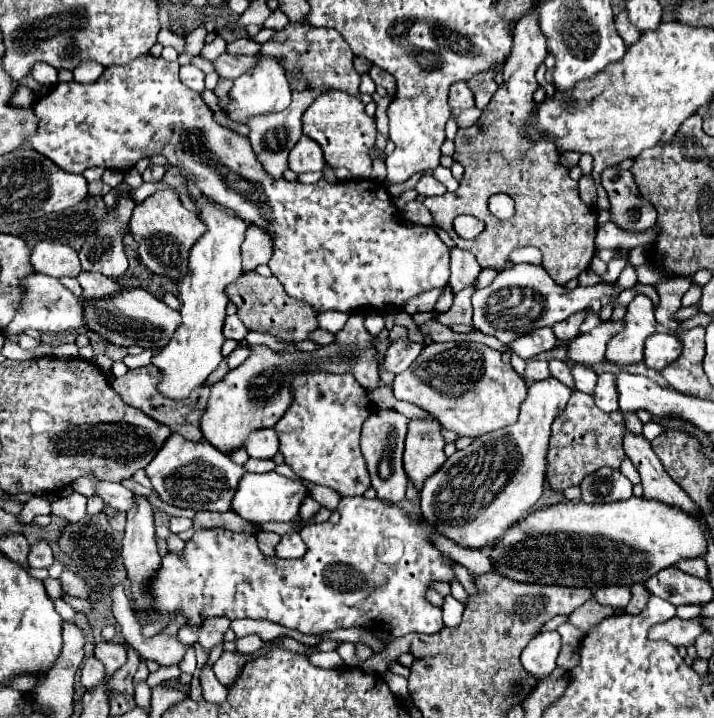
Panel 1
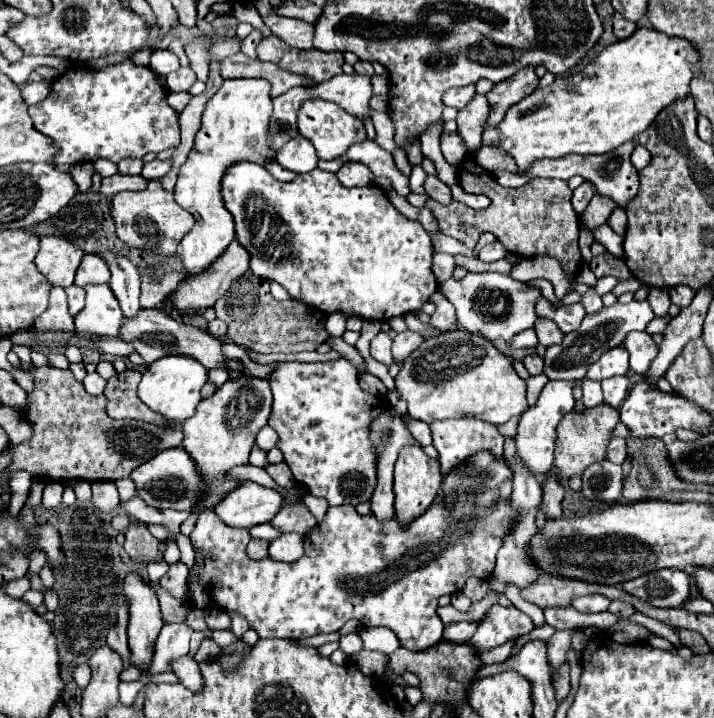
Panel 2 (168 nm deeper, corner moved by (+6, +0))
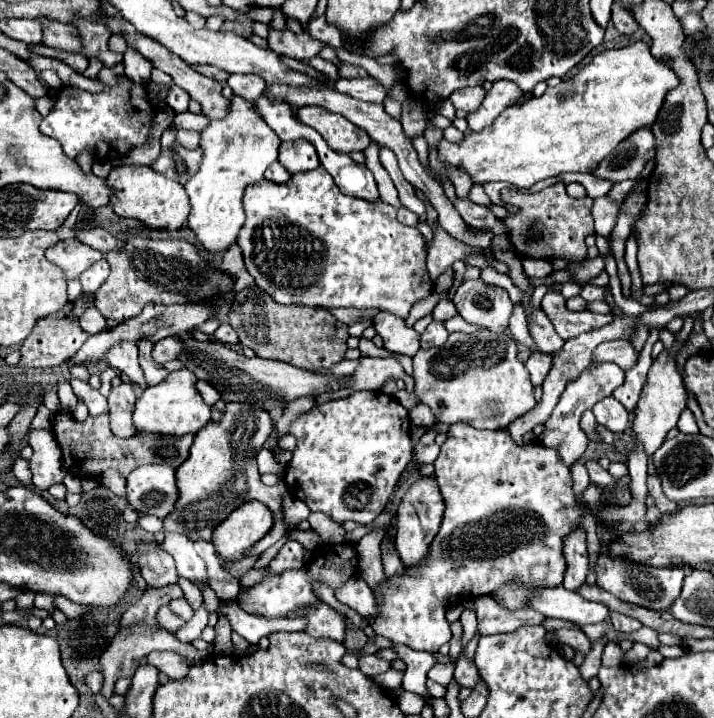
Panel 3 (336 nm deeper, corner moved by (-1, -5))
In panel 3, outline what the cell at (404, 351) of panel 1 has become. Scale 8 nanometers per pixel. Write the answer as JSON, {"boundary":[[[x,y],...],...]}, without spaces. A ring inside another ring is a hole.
{"boundary":[[[433,321],[425,333],[421,335],[421,349],[431,349],[431,347],[441,347],[445,341],[447,341],[449,333],[447,329],[443,327],[443,323],[439,321]]]}

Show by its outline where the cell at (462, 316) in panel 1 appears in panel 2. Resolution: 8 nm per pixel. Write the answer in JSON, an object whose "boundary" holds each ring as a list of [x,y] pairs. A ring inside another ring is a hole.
{"boundary":[[[530,328],[528,332],[520,332],[512,338],[512,348],[534,348],[538,344],[538,338],[536,338],[536,332],[534,328]]]}

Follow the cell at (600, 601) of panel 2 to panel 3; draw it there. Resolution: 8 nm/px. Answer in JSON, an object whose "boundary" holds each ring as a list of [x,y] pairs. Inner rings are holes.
{"boundary":[[[547,587],[539,597],[531,601],[531,609],[543,613],[545,617],[559,617],[577,625],[599,623],[609,617],[609,609],[603,603],[581,599],[577,593],[565,587]]]}

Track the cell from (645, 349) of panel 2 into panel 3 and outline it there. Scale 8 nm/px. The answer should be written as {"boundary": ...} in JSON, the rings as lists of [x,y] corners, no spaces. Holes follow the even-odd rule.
{"boundary":[[[607,341],[595,349],[593,361],[613,361],[621,369],[631,369],[637,365],[641,353],[629,341]]]}

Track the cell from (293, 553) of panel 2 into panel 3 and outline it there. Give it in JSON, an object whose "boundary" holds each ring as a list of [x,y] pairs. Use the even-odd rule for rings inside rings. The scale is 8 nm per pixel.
{"boundary":[[[287,541],[269,563],[267,573],[281,573],[285,569],[301,569],[305,565],[305,547],[297,541]]]}

